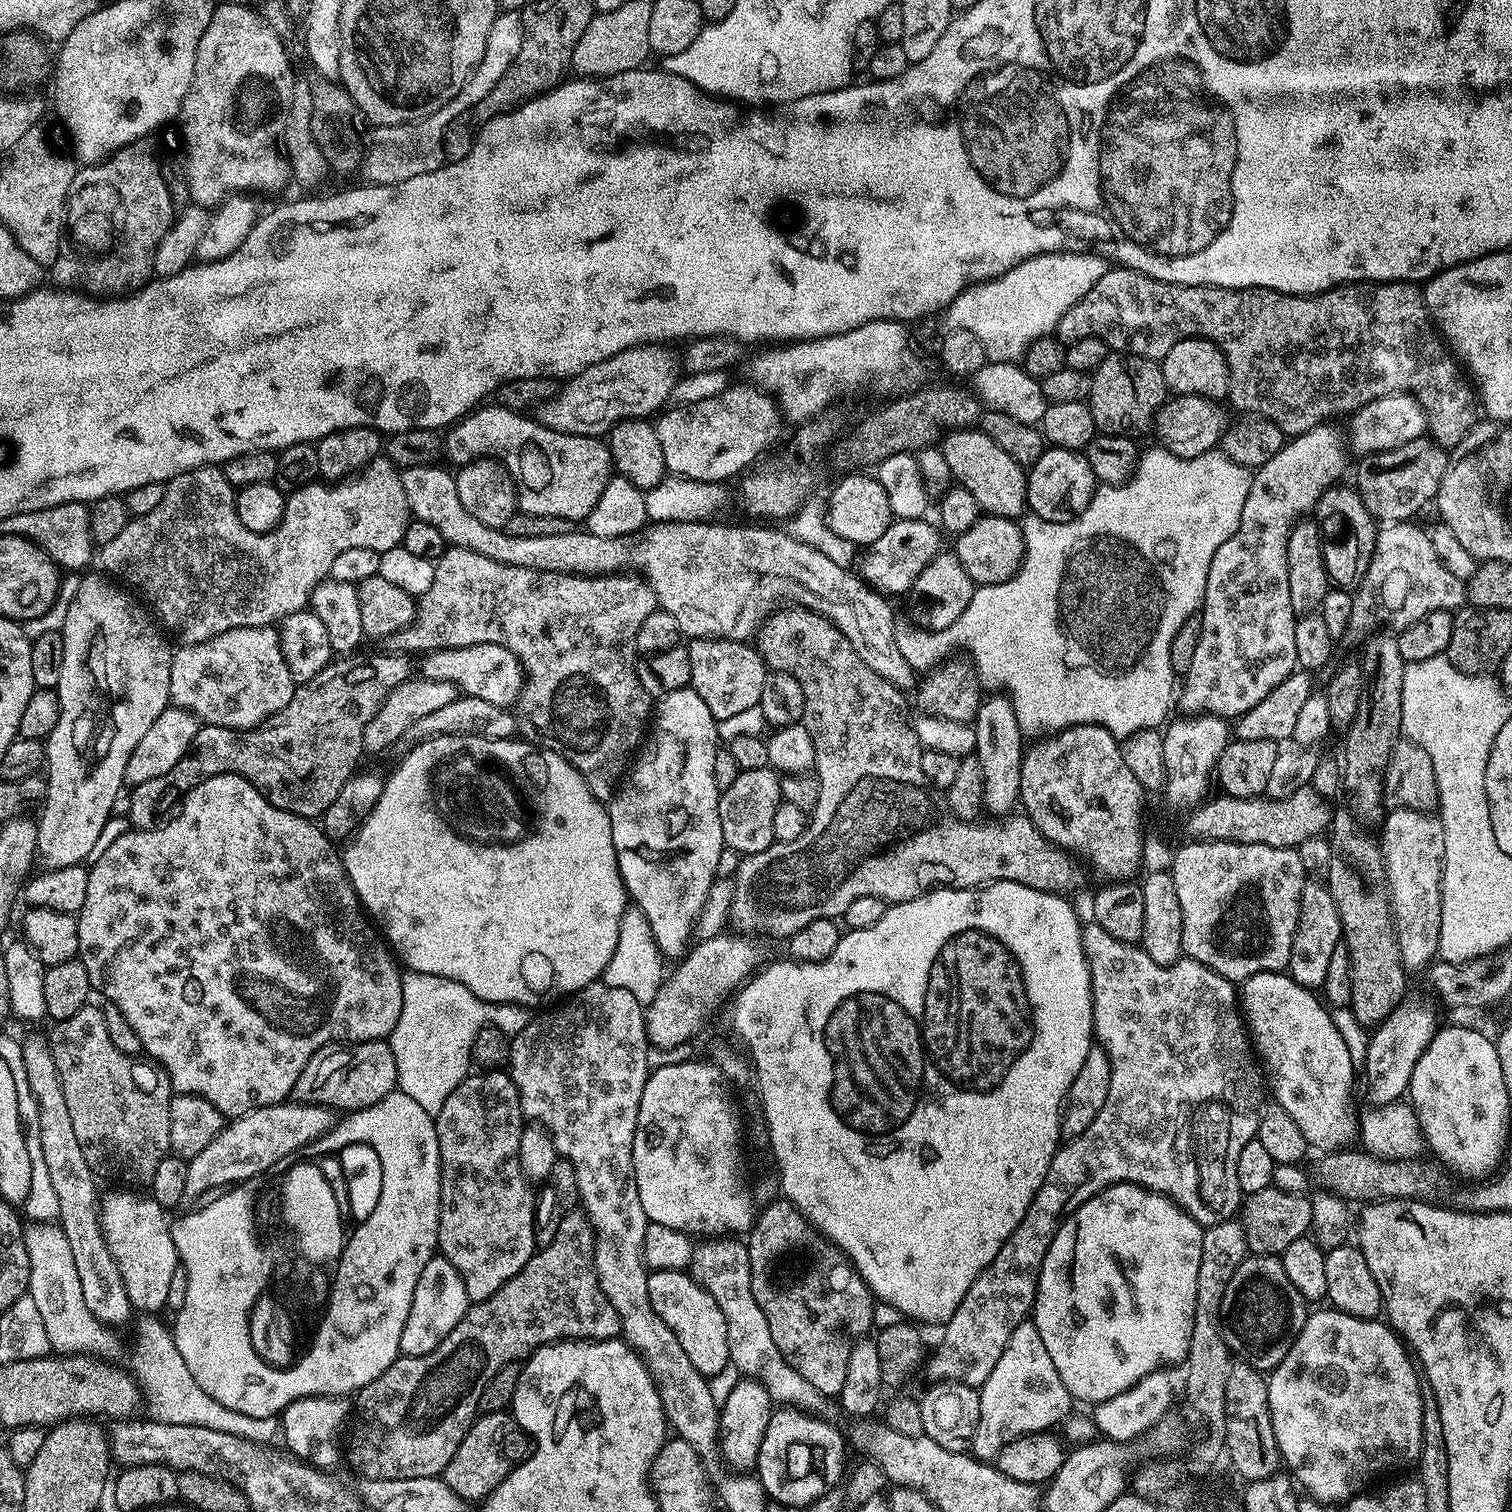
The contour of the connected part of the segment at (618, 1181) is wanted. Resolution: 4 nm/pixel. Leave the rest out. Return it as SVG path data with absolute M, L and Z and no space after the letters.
M603 982L586 986L563 1002L541 1011L544 1012L541 1016L533 1015L526 1030L511 1037L506 1068L520 1095L521 1112L551 1136L557 1157L568 1160L574 1168L580 1191L579 1207L588 1217L596 1236L594 1266L602 1294L606 1294L610 1306L614 1306L618 1314L623 1339L648 1368L664 1407L664 1419L679 1439L704 1449L717 1443L720 1410L710 1394L709 1377L694 1370L694 1362L690 1362L686 1350L682 1350L682 1342L678 1342L674 1330L670 1330L670 1326L666 1326L650 1306L649 1269L644 1262L644 1239L650 1221L638 1198L632 1143L642 1090L650 1071L650 1045L644 1030L645 1011L645 1005L640 1004L634 994L618 990L618 986L606 986Z

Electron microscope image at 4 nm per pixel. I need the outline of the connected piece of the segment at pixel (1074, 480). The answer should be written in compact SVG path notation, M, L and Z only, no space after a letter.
M1045 447L1043 454L1038 458L1038 462L1030 465L1026 472L1028 478L1028 508L1031 515L1065 524L1067 520L1072 520L1079 512L1086 510L1092 501L1092 495L1096 493L1098 481L1092 469L1090 462L1087 461L1085 453L1080 450L1070 448Z

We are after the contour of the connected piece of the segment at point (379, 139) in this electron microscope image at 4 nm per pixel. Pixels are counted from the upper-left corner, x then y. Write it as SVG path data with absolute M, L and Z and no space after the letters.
M504 10L494 18L490 26L490 34L486 38L486 50L482 58L476 64L476 69L470 74L470 78L432 116L425 116L424 119L409 122L406 124L381 124L373 127L372 133L367 133L366 147L362 152L362 172L368 175L367 179L374 184L397 184L406 182L409 178L418 178L418 174L430 174L434 170L444 167L444 144L440 141L440 131L448 128L455 122L456 116L467 113L490 90L498 86L498 78L510 70L514 58L518 58L518 50L522 50L522 38L524 37L524 17L519 11Z

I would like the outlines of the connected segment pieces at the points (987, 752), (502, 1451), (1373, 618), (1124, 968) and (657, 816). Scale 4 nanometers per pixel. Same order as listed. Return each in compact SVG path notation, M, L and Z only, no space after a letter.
M992 694L981 699L980 709L974 721L976 729L975 757L980 761L984 779L983 807L992 811L996 818L1004 818L1017 807L1020 799L1020 771L1026 751L1026 737L1018 726L1012 701L1005 695Z
M507 1411L486 1412L472 1421L466 1438L462 1438L462 1446L454 1450L454 1458L442 1473L442 1479L463 1500L480 1502L491 1496L513 1467L525 1459L530 1452L530 1437L521 1428L520 1423Z
M1416 522L1385 523L1376 533L1370 566L1352 597L1354 611L1350 613L1350 626L1343 643L1363 645L1368 637L1381 630L1405 628L1434 610L1456 610L1465 600L1465 581L1454 578L1442 566L1427 531L1423 532Z
M1094 922L1083 925L1080 937L1082 938L1084 957L1088 960L1088 973L1092 983L1094 1040L1099 1047L1106 1050L1106 1054L1110 1058L1110 1094L1106 1094L1106 1102L1102 1106L1102 1110L1098 1110L1094 1122L1090 1122L1090 1126L1086 1126L1086 1130L1080 1136L1061 1143L1057 1148L1054 1158L1050 1162L1050 1170L1046 1170L1046 1178L1038 1190L1036 1200L1030 1206L1030 1210L1026 1210L1026 1218L1022 1218L1022 1222L1018 1222L1014 1234L1010 1234L1010 1238L1006 1238L1006 1242L1002 1246L1002 1250L998 1250L994 1262L990 1266L986 1266L986 1270L982 1270L982 1274L973 1282L970 1290L966 1290L966 1298L962 1298L958 1310L954 1310L948 1323L943 1325L941 1332L944 1333L940 1336L940 1345L937 1346L936 1353L933 1356L931 1353L926 1360L929 1381L952 1381L979 1389L980 1385L986 1382L986 1378L990 1378L990 1370L994 1370L998 1358L1002 1358L1002 1350L1006 1350L1006 1342L1010 1342L1010 1334L1014 1334L1016 1327L1031 1313L1032 1304L1036 1300L1040 1267L1046 1258L1046 1250L1050 1246L1054 1234L1060 1228L1063 1220L1070 1216L1074 1210L1078 1210L1078 1206L1082 1206L1082 1202L1094 1198L1103 1188L1108 1188L1111 1184L1140 1184L1152 1192L1160 1192L1163 1196L1169 1196L1183 1212L1190 1214L1190 1218L1197 1220L1201 1226L1233 1219L1241 1207L1242 1193L1238 1186L1238 1174L1236 1173L1238 1153L1242 1150L1242 1146L1246 1146L1246 1142L1256 1139L1260 1117L1266 1108L1266 1103L1264 1104L1266 1080L1265 1077L1264 1080L1260 1077L1261 1065L1254 1055L1253 1045L1250 1043L1241 1009L1238 1007L1238 992L1237 989L1232 989L1235 988L1233 981L1222 978L1214 970L1210 970L1197 960L1181 958L1174 961L1173 964L1158 966L1158 962L1154 962L1154 958L1147 956L1143 948L1126 942L1118 942L1118 938L1106 934L1106 930L1102 930L1102 926L1098 926Z
M689 686L659 697L654 704L654 716L650 731L639 749L638 759L627 769L622 783L617 787L612 799L607 801L606 807L612 827L618 870L624 880L624 890L628 893L631 903L640 908L642 914L646 914L646 922L650 922L650 930L658 942L661 953L668 954L671 948L680 947L684 938L691 935L694 921L700 915L700 907L706 900L710 886L716 880L718 858L722 858L722 850L725 848L722 838L722 822L718 822L718 802L722 789L714 782L714 754L718 751L718 722L710 714L710 706L706 706L706 702L702 702L702 698L698 698L698 694Z

